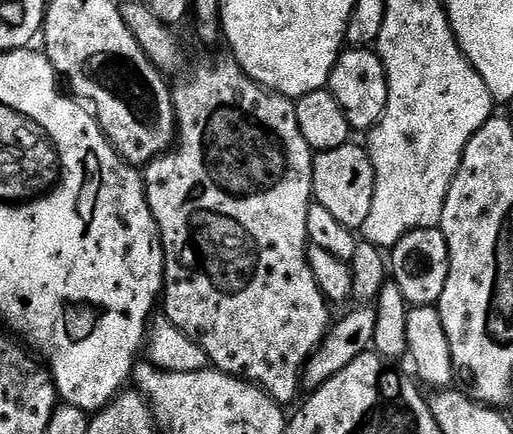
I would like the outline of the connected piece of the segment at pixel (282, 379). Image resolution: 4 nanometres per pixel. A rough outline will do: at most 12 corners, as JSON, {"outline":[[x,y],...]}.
{"outline":[[236,60],[144,165],[163,314],[289,406],[329,335],[313,149]]}

